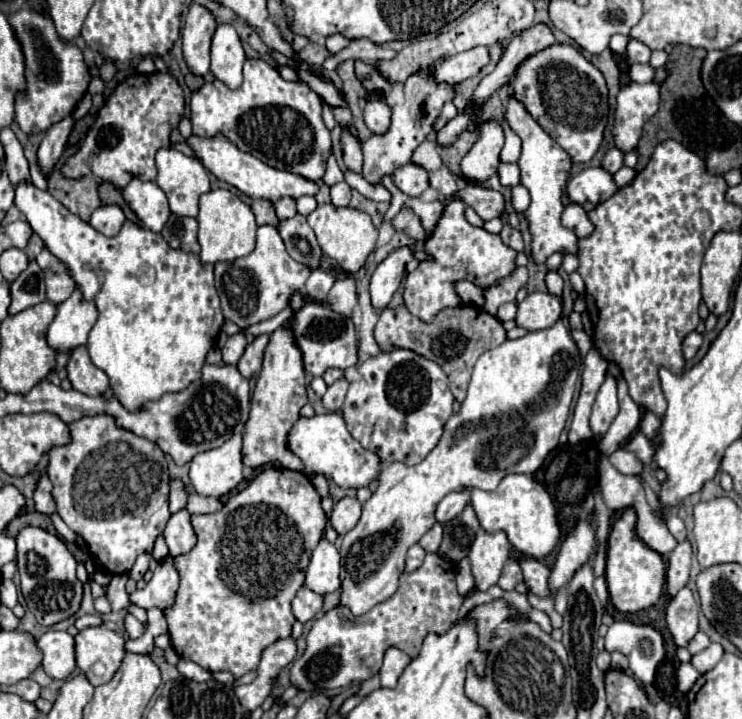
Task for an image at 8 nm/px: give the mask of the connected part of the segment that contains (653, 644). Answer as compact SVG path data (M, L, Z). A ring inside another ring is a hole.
M613 622L605 634L605 650L621 652L629 658L629 668L643 684L651 684L657 664L665 658L663 638L651 626Z

